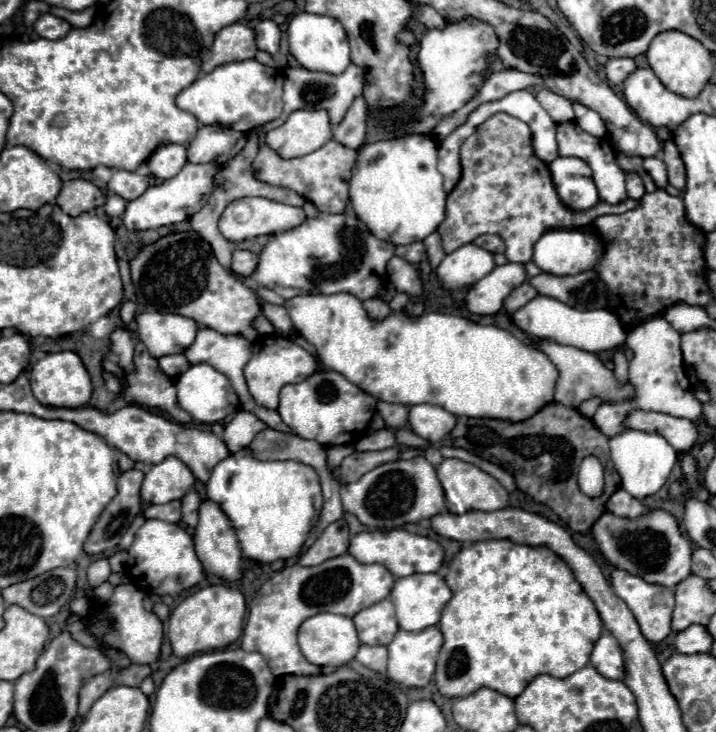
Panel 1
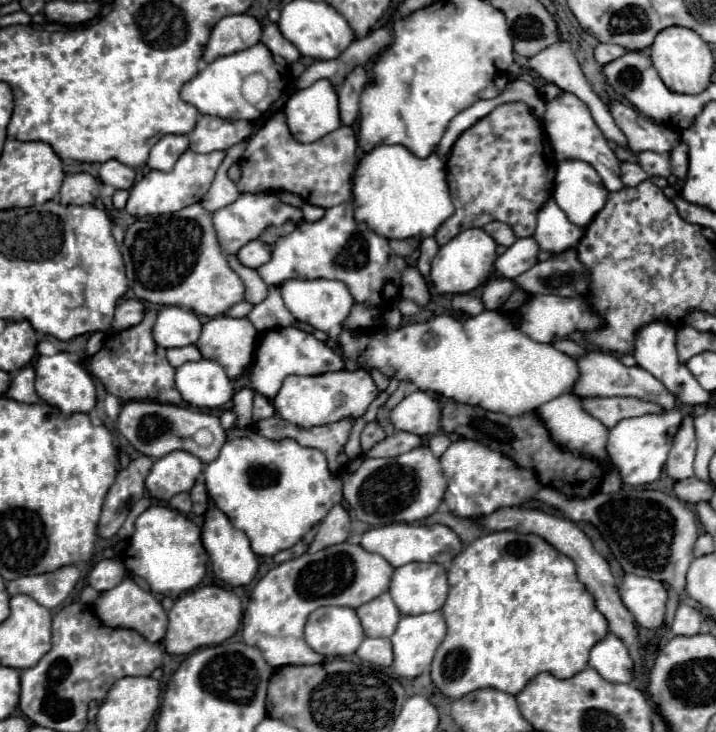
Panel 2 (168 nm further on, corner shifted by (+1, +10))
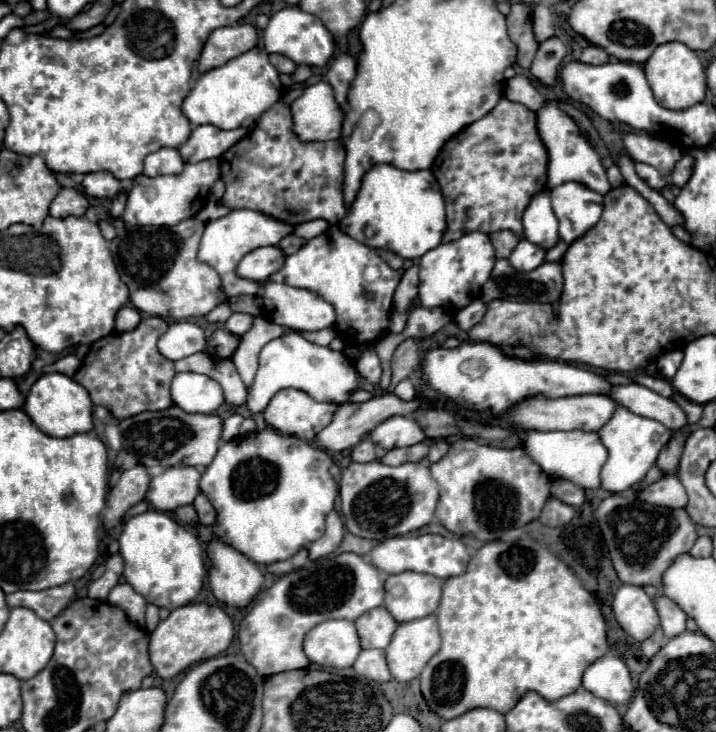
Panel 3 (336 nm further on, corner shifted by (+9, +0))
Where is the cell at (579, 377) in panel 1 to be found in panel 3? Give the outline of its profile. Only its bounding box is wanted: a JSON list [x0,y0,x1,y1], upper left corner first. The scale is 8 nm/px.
[607,383,687,431]

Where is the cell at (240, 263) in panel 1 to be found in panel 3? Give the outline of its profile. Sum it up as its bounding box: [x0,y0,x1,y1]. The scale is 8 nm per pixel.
[237,247,285,283]

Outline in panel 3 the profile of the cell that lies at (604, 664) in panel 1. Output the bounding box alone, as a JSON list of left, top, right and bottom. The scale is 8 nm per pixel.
[583,653,633,703]

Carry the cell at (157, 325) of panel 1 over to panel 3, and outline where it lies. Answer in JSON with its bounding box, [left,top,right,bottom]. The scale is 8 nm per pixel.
[157,321,207,361]

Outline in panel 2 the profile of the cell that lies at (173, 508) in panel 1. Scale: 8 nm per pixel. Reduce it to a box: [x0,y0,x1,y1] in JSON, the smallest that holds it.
[169,493,191,513]

